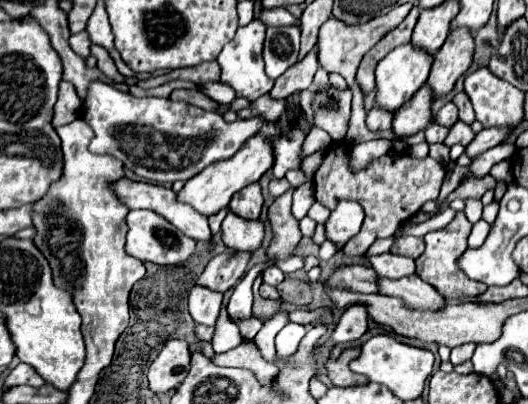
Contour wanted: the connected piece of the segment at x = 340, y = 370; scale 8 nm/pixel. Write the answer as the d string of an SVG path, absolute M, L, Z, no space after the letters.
M348 348L342 352L342 356L338 360L328 360L326 362L326 370L328 376L332 380L334 386L340 388L348 388L348 386L358 386L358 384L366 384L366 376L358 376L354 372L350 372L350 360L360 356L360 348Z

